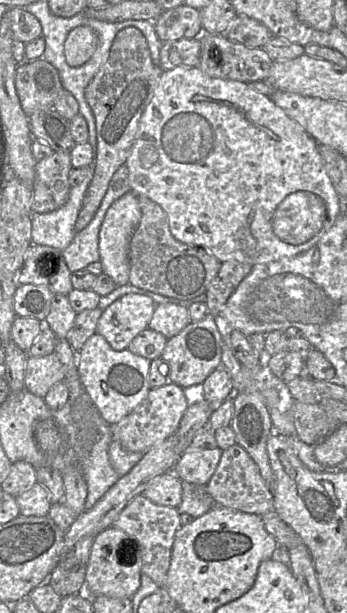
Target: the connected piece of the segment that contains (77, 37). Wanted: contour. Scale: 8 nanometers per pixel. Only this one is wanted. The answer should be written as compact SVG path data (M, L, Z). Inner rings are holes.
M78 26L72 29L64 43L64 53L71 67L84 65L95 53L99 38L89 26Z

